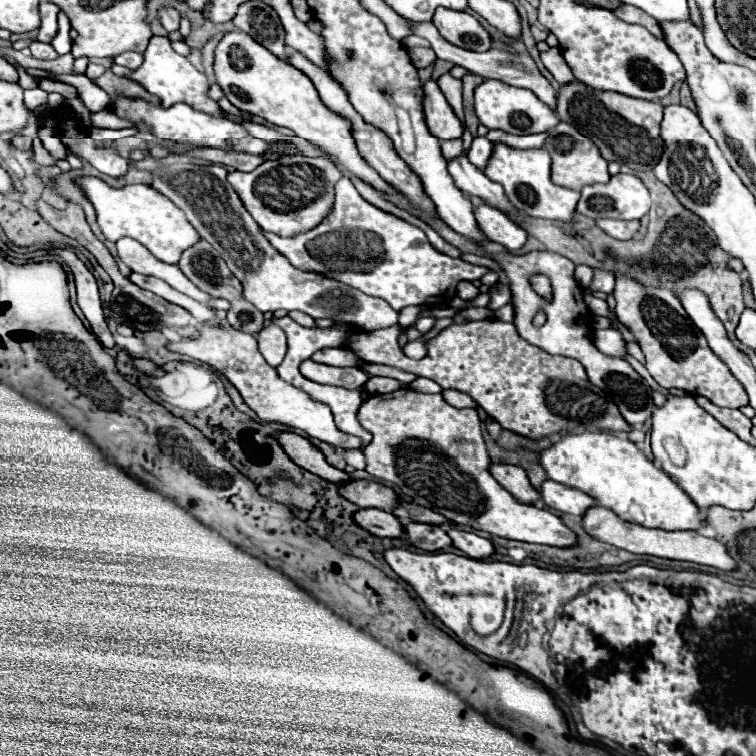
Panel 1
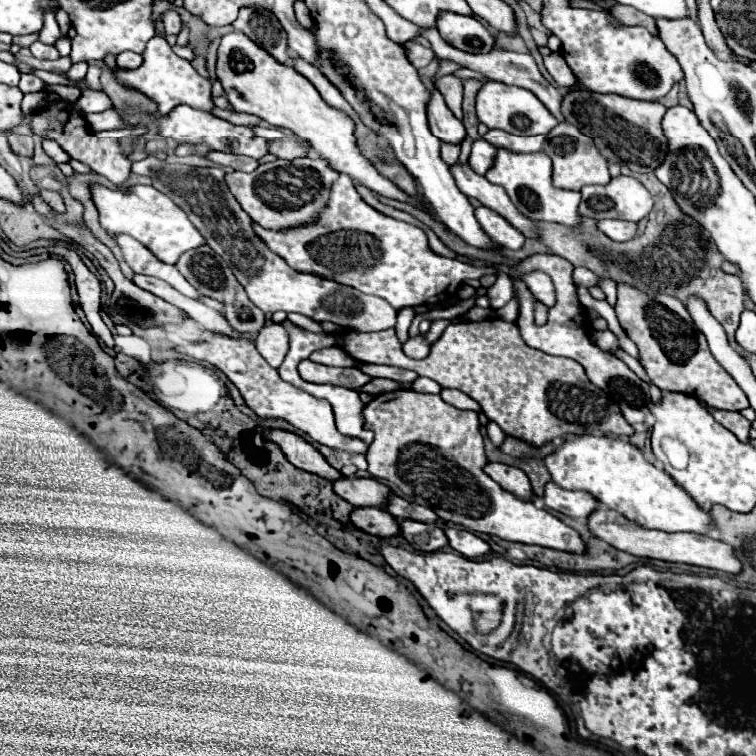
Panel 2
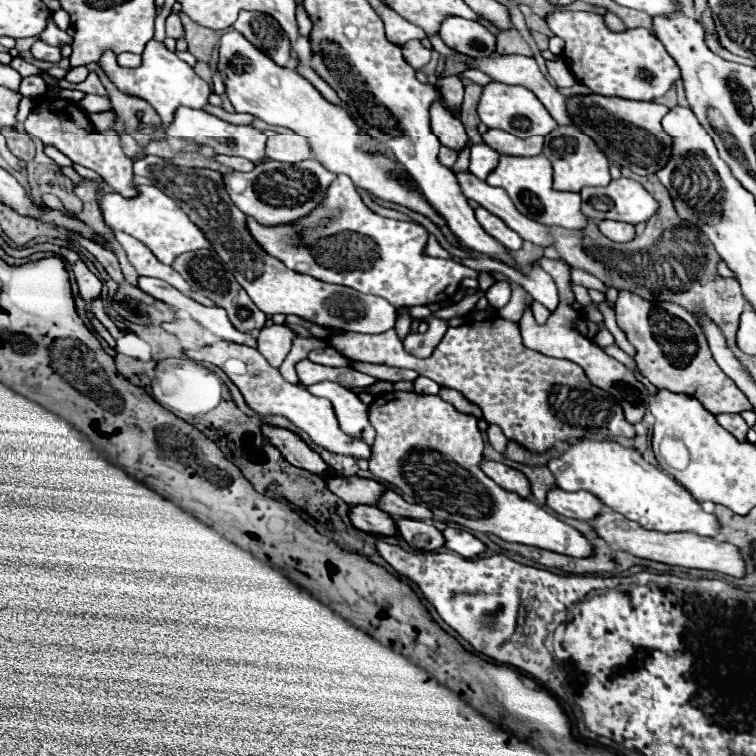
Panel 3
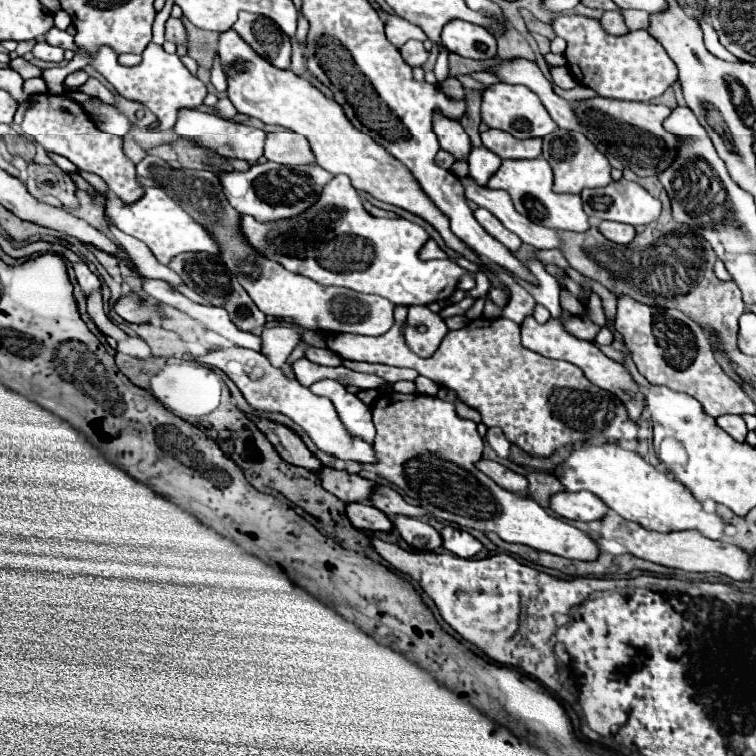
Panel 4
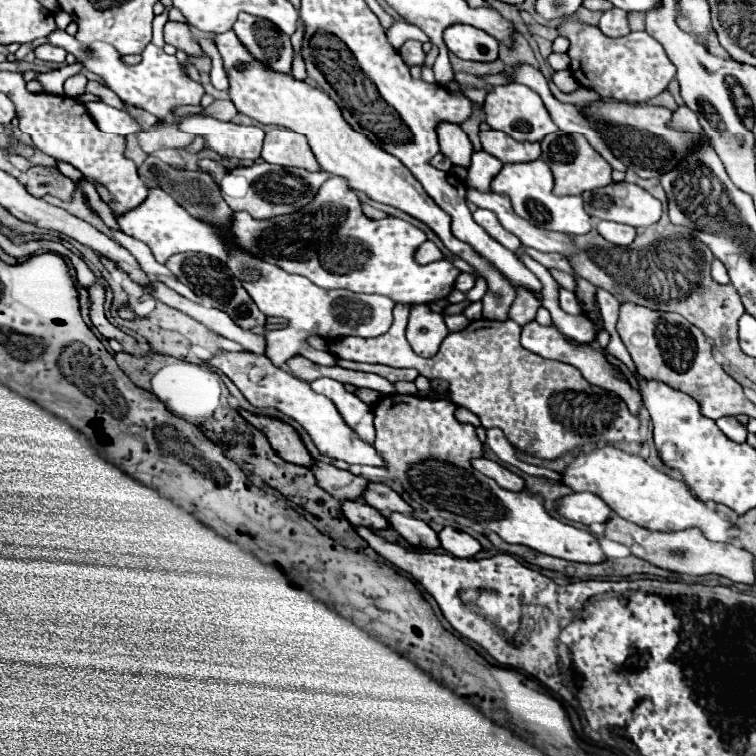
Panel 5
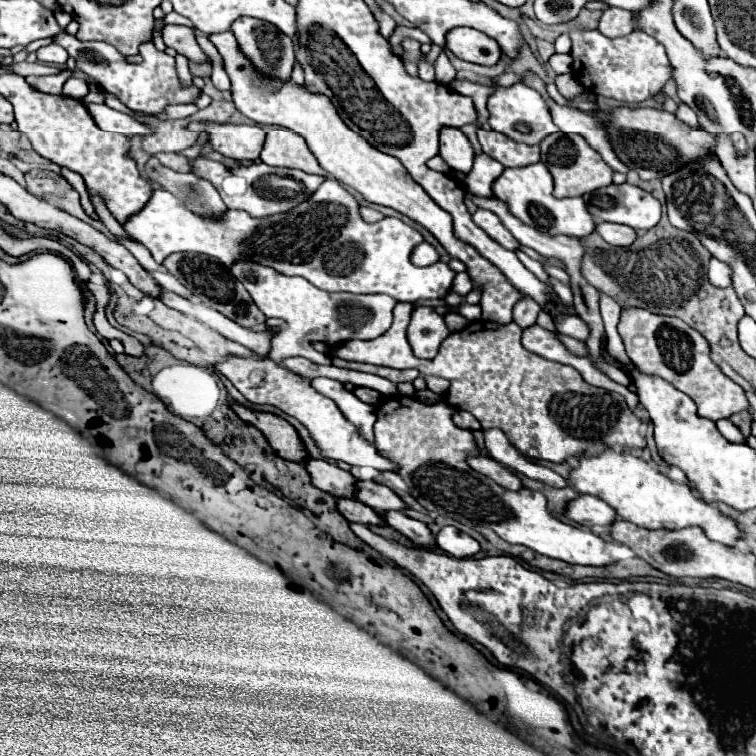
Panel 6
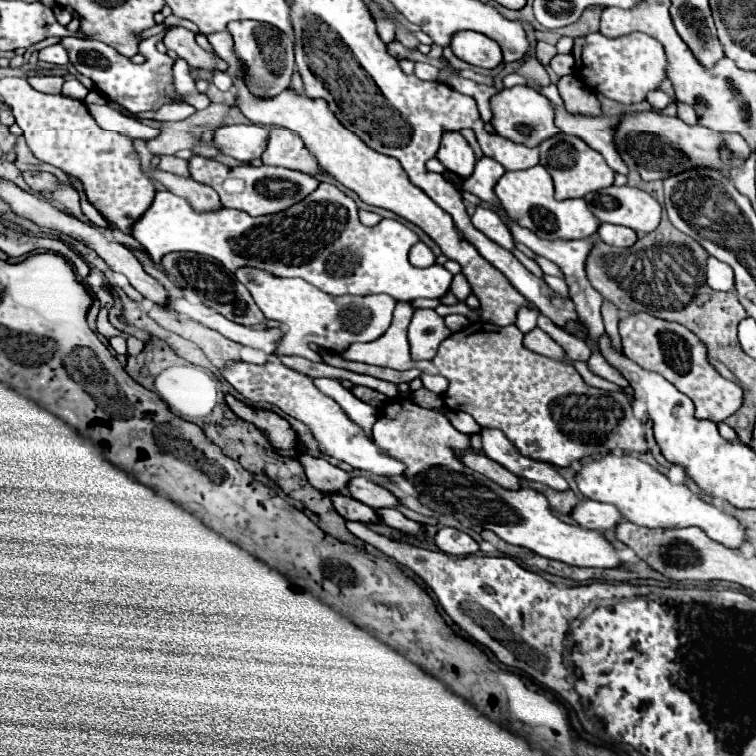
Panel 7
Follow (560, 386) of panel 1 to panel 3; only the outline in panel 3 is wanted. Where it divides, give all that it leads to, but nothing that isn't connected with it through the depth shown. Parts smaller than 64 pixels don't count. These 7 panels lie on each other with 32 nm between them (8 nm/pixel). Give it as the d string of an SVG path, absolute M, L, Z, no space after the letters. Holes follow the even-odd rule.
M498 316L482 322L466 322L456 328L450 326L426 360L414 358L402 348L395 328L382 334L338 332L334 336L330 334L328 340L330 346L344 352L350 360L410 368L444 388L462 392L482 408L488 424L500 426L506 438L516 440L534 452L548 450L556 440L636 436L636 430L626 422L620 404L608 392L596 388L578 364L526 348L518 324Z

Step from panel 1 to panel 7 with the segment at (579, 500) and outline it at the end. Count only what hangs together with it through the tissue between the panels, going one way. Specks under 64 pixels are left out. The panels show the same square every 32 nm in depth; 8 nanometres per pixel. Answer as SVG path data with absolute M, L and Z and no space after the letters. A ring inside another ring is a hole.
M584 498L580 500L574 510L570 512L570 516L584 528L596 530L596 528L606 528L612 530L620 520L620 512L616 508L612 508L610 504L592 500L592 498Z

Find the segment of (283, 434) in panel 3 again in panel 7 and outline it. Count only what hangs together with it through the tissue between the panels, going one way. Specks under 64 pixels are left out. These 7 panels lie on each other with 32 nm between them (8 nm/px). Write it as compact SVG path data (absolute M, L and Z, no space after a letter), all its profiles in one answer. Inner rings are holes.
M226 394L226 402L232 408L232 412L236 412L236 416L240 416L242 420L248 420L250 424L256 424L256 428L260 428L268 436L270 444L282 456L288 456L288 458L300 456L300 452L298 452L298 436L284 418L280 418L278 414L268 412L268 410L252 408L252 406L232 398L230 394Z

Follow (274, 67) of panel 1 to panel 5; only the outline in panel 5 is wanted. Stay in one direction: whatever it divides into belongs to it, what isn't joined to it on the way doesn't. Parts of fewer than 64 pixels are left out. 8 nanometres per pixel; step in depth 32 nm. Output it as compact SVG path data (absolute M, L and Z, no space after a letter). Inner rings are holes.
M228 30L222 34L216 34L214 38L218 52L224 60L224 70L230 80L230 100L234 102L236 110L240 114L246 114L262 124L276 124L284 126L288 130L294 130L298 134L304 134L308 138L308 144L320 164L322 170L334 174L334 176L344 176L350 184L350 188L364 192L368 198L390 204L400 208L402 212L408 212L410 216L422 220L428 224L444 242L448 250L452 250L456 256L464 258L468 264L476 268L476 274L484 276L488 282L488 292L482 298L484 302L484 318L488 320L506 320L506 312L514 300L514 290L512 286L502 278L502 274L488 264L480 254L476 254L466 242L458 240L452 230L450 230L450 216L442 212L424 192L424 188L418 184L418 180L396 160L392 154L386 154L378 144L368 140L366 134L356 132L342 116L340 106L324 92L318 88L310 86L306 80L296 80L292 74L280 74L272 72L272 68L262 66L250 52L240 44L236 38L236 32Z

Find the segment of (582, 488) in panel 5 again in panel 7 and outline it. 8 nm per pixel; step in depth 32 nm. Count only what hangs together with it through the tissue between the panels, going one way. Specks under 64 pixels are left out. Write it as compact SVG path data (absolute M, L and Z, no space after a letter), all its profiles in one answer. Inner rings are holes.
M610 452L610 454L604 454L600 460L584 458L582 468L580 472L576 472L574 480L578 484L578 490L584 496L616 506L628 522L634 522L638 526L644 526L644 528L698 526L706 532L708 538L728 548L738 548L744 542L744 528L740 526L736 518L704 502L686 484L672 484L664 474L660 474L656 468L638 460L632 454L616 456L614 452Z

